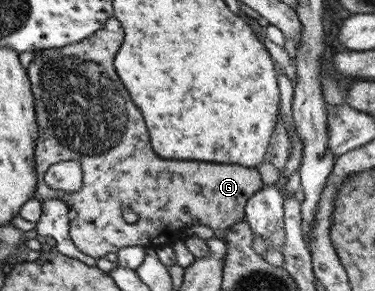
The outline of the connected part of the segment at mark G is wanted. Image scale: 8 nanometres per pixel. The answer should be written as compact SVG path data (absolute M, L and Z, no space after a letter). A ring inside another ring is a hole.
M115 17L107 18L101 28L77 44L35 51L33 60L25 69L38 126L33 153L37 188L32 198L40 202L61 198L70 209L75 210L75 217L68 221L70 239L79 252L94 259L112 258L114 252L124 246L156 248L170 244L179 237L179 230L189 224L201 224L221 232L233 223L244 220L244 202L263 188L256 167L189 160L165 162L151 152L141 114L129 100L127 90L119 82L113 66L113 57L123 40L121 30L120 22ZM61 161L79 162L82 183L77 193L61 193L44 183L44 172L48 166ZM125 208L137 215L135 223L129 224L123 220L121 211Z

